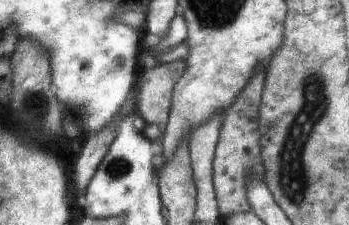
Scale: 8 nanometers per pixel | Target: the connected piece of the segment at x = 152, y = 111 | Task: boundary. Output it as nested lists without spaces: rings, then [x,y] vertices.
[[[176,60],[172,64],[155,64],[141,71],[136,89],[136,104],[139,115],[146,125],[158,126],[162,133],[170,118],[174,84],[186,70],[185,60]]]

